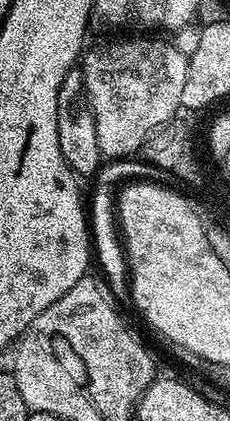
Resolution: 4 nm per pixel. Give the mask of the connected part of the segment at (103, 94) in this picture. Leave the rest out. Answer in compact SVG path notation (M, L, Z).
M128 35L125 41L112 41L109 45L89 48L82 57L84 75L84 96L88 110L94 119L94 131L98 135L98 147L108 159L128 159L139 154L140 139L148 134L148 129L172 113L176 106L180 89L184 83L184 70L188 67L188 57L176 49L171 40L155 41L152 35Z

